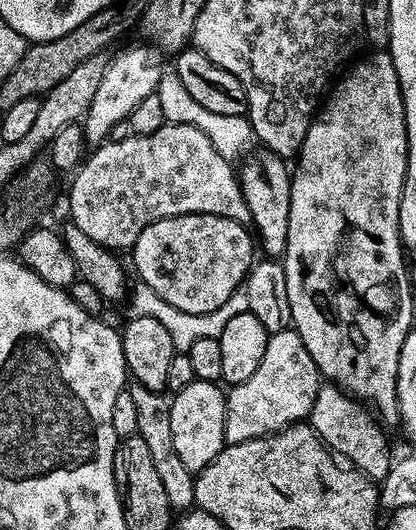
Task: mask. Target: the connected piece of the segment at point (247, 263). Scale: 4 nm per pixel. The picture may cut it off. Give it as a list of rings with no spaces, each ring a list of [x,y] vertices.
[[[208,213],[173,215],[156,221],[134,242],[137,278],[168,305],[184,313],[210,314],[235,298],[234,290],[237,292],[243,286],[256,262],[256,243],[246,230],[243,224],[228,217]]]

